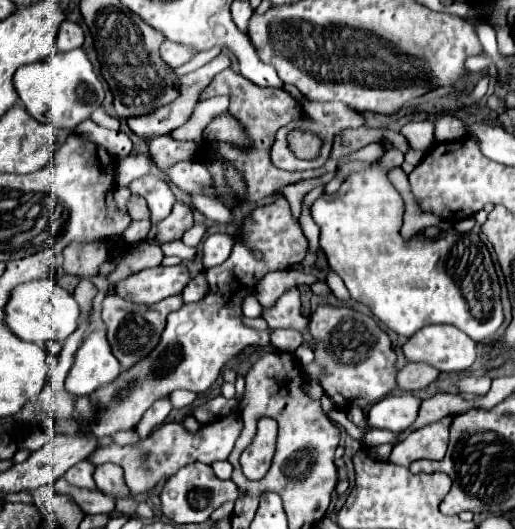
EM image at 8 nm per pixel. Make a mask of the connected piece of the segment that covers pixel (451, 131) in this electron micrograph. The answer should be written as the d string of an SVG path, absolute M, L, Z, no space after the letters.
M451 114L437 116L433 120L433 126L435 126L437 142L453 142L453 140L459 140L461 136L467 134L467 126L459 118L455 118Z

